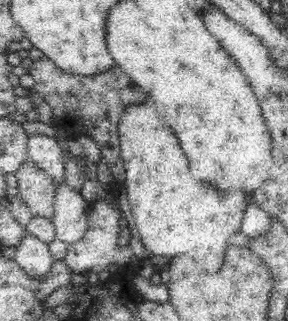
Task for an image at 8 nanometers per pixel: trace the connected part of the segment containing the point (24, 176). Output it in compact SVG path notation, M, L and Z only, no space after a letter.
M27 160L16 172L18 178L17 189L20 198L30 208L33 217L45 217L52 220L54 205L57 197L54 179L38 168L34 168L32 161Z

